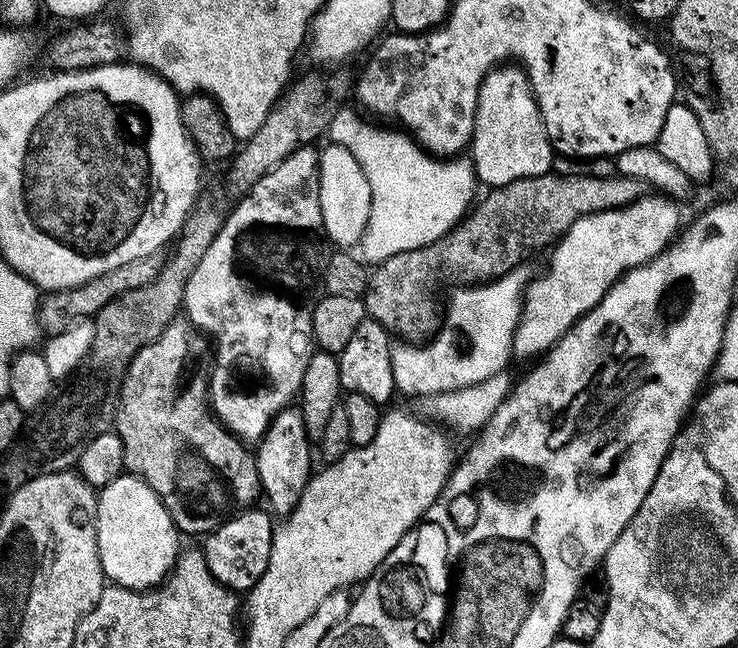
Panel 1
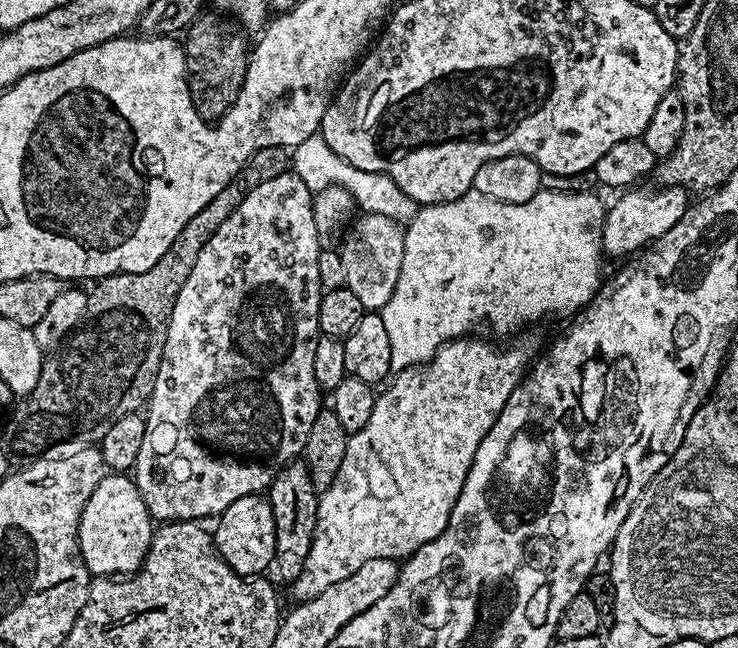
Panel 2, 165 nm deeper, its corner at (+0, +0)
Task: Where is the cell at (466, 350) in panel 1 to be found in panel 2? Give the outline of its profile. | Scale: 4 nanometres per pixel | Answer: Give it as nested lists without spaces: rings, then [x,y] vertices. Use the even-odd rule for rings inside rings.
[[[469,190],[465,196],[451,200],[445,204],[425,204],[417,207],[415,216],[407,221],[404,228],[404,249],[402,250],[402,270],[398,270],[398,286],[394,286],[394,294],[390,294],[390,302],[379,309],[382,322],[386,326],[386,334],[390,338],[390,366],[392,372],[404,372],[428,363],[444,344],[450,340],[467,337],[475,328],[488,323],[500,336],[508,336],[535,320],[544,320],[547,316],[568,316],[580,311],[596,297],[602,283],[600,276],[600,258],[602,259],[601,232],[603,230],[606,204],[603,204],[592,192],[548,192],[541,190],[534,198],[521,204],[507,204],[494,198],[486,198],[482,193]]]

